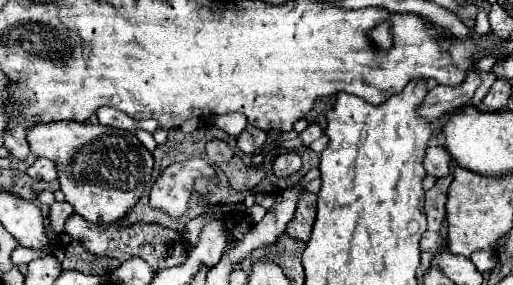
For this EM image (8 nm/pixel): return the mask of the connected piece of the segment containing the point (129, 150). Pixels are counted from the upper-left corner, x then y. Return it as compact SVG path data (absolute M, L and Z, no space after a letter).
M51 122L51 124L37 124L27 130L27 142L35 156L49 158L57 166L61 192L65 194L65 202L73 206L75 214L85 218L93 224L113 224L125 214L133 210L143 194L143 184L151 180L153 172L153 156L151 152L139 142L135 130L117 130L101 124L89 122Z

